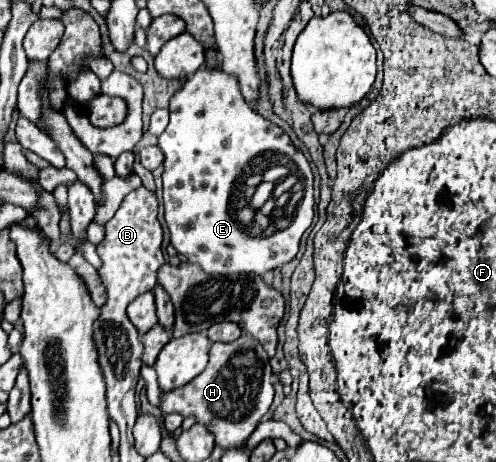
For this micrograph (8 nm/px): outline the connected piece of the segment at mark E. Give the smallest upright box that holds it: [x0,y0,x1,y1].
[159,68,313,276]

